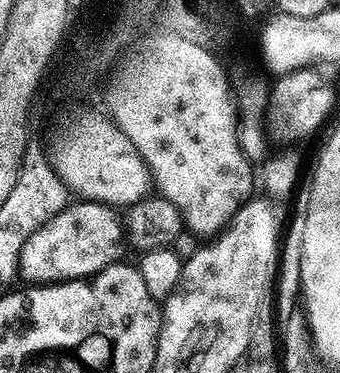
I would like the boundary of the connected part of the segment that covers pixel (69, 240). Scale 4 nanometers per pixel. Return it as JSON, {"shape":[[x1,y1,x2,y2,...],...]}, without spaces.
{"shape":[[94,201,69,203,23,243,18,255,20,280,33,287,79,281,114,264,118,260,121,229,113,213,116,212,110,206]]}

